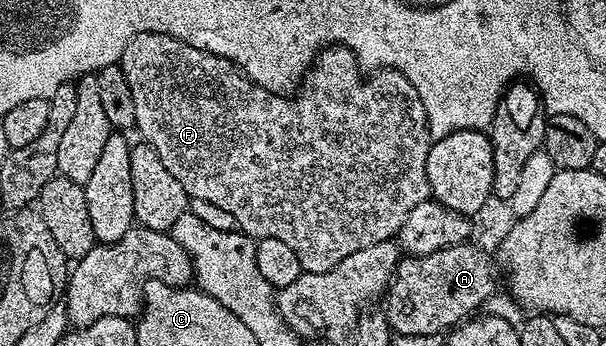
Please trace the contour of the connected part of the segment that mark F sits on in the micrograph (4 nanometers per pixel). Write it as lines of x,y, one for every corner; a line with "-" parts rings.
157,32
135,34
133,40
125,44
125,52
119,57
117,65
125,72
125,80
129,80
129,89
133,92
133,108
137,108
134,129
139,130
138,137
149,143
157,156
161,156
165,168
169,168
169,172
177,176
181,188
185,188
188,199
209,200
211,204
217,204
217,208
224,209
229,212
229,216
233,216
233,220
237,220
239,230
250,238
272,238
289,244
289,248
297,252
300,267
308,274
329,272
329,268
341,264
345,256
353,256
353,252
361,252
361,248
392,241
401,224
405,224
405,216
409,216
417,204
431,198
429,176
425,176
425,160
433,141
431,128
427,124
425,104
421,104
421,96
417,96
417,88
413,88
413,84
409,84
409,80
399,70
380,68
368,73
368,78
363,78
364,71
358,60
346,49
335,48
324,53
308,69
306,78
293,96
274,94
252,82
227,58
193,48
193,44
185,44
173,36

